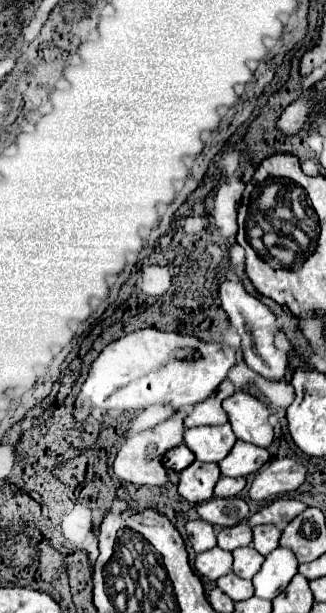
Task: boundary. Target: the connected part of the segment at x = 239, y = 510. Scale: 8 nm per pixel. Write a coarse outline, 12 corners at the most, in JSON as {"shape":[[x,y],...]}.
{"shape":[[210,498],[198,506],[202,520],[234,526],[248,518],[242,498]]}

